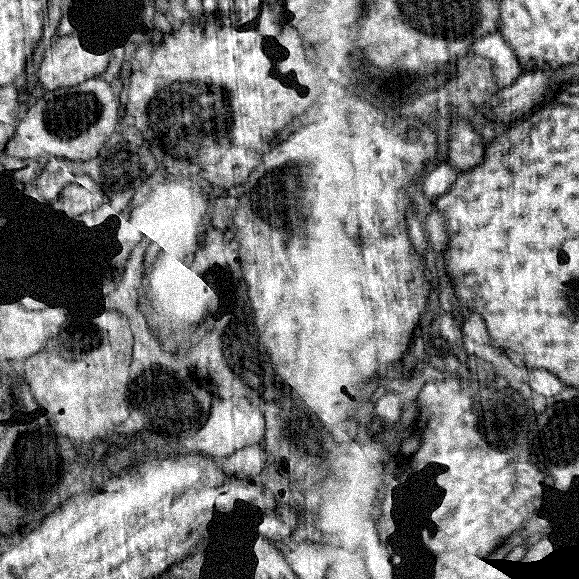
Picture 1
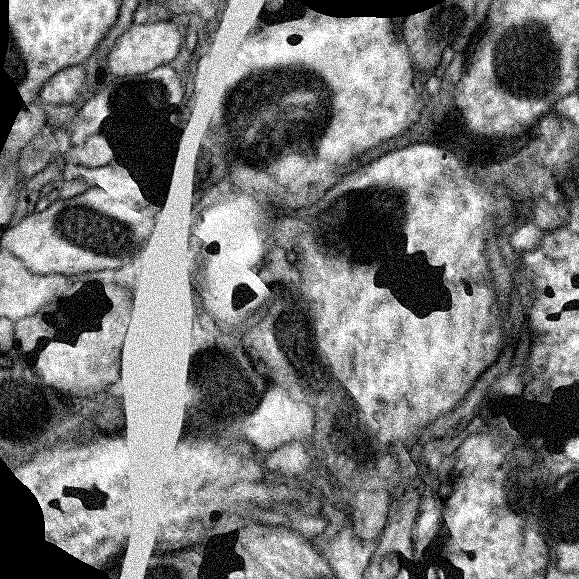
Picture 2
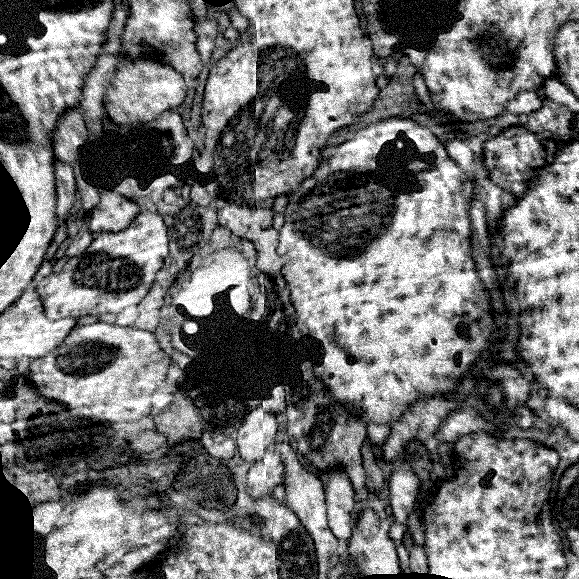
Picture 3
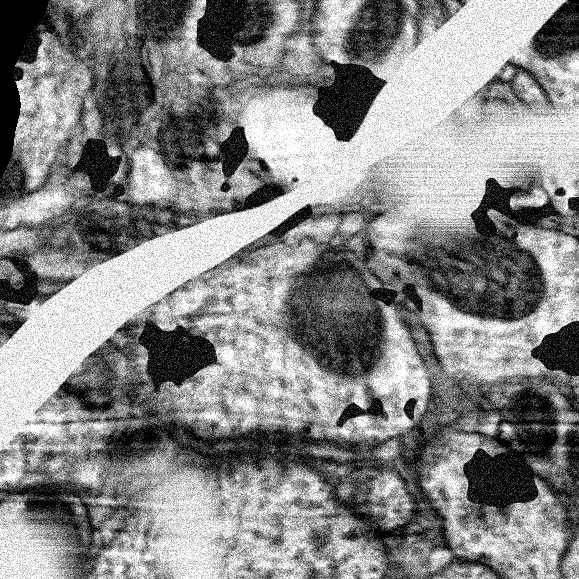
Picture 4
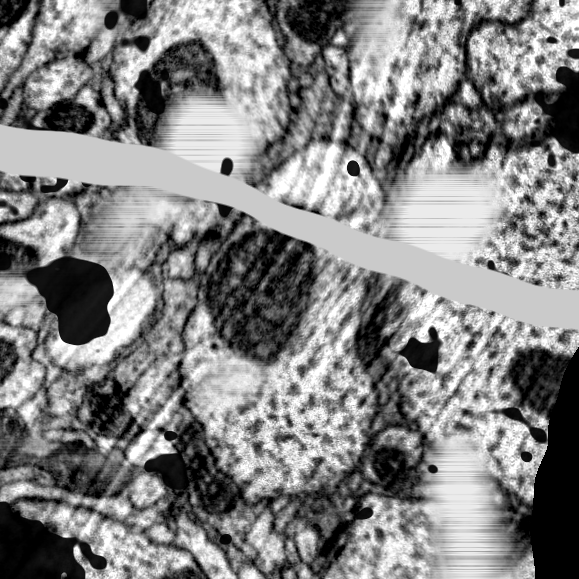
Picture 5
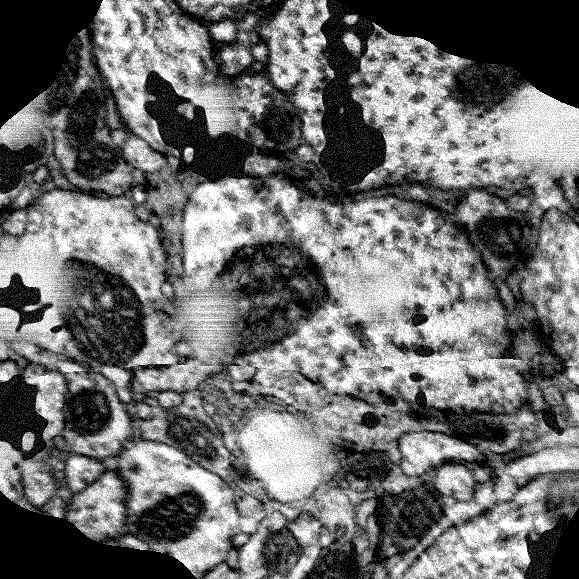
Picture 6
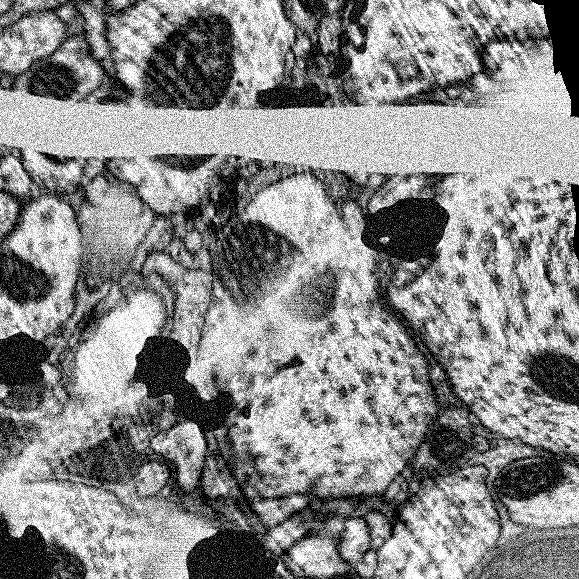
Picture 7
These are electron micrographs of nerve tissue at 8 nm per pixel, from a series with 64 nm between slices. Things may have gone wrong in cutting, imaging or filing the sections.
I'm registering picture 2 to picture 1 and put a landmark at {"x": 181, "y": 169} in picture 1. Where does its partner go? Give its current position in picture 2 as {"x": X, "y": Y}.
{"x": 253, "y": 178}

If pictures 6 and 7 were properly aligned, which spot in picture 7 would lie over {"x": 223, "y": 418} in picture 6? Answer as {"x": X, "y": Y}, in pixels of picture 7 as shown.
{"x": 140, "y": 260}

